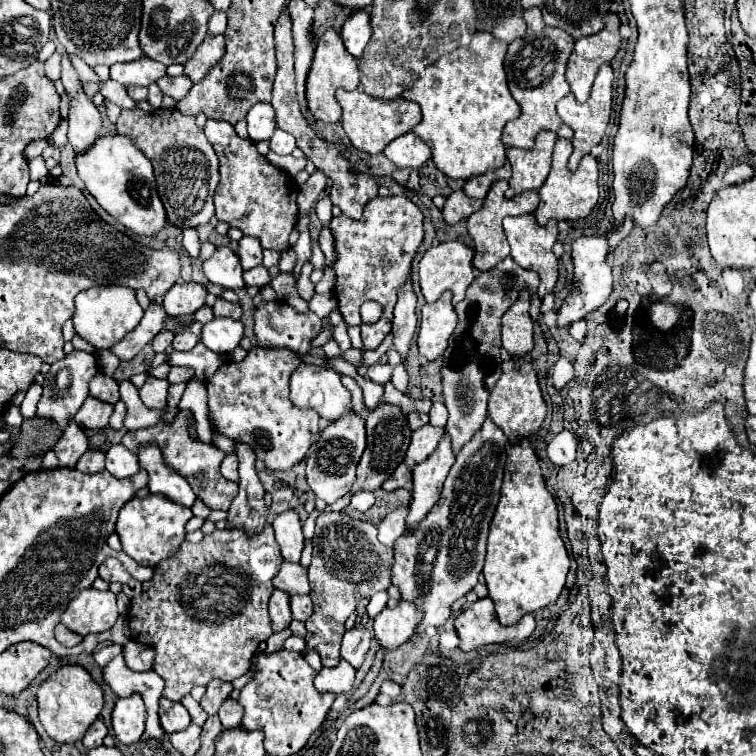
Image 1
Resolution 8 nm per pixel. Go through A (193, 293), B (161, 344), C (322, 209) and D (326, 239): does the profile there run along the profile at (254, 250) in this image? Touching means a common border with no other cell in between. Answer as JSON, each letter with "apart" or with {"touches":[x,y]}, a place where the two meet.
{"A":"apart","B":"apart","C":"apart","D":"apart"}

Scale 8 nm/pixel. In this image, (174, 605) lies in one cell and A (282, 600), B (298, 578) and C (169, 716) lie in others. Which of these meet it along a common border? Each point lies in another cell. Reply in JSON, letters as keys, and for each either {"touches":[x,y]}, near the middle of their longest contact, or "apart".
{"A":{"touches":[268,613]},"B":{"touches":[275,574]},"C":{"touches":[170,699]}}

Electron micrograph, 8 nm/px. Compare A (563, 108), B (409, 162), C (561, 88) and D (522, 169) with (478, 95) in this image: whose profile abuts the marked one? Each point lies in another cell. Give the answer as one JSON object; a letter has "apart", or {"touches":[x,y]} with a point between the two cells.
{"A":"apart","B":{"touches":[424,142]},"C":{"touches":[511,95]},"D":{"touches":[505,154]}}

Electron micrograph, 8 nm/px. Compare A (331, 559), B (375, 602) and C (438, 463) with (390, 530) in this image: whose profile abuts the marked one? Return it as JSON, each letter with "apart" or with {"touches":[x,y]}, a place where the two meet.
{"A":{"touches":[380,541]},"B":"apart","C":{"touches":[407,516]}}

